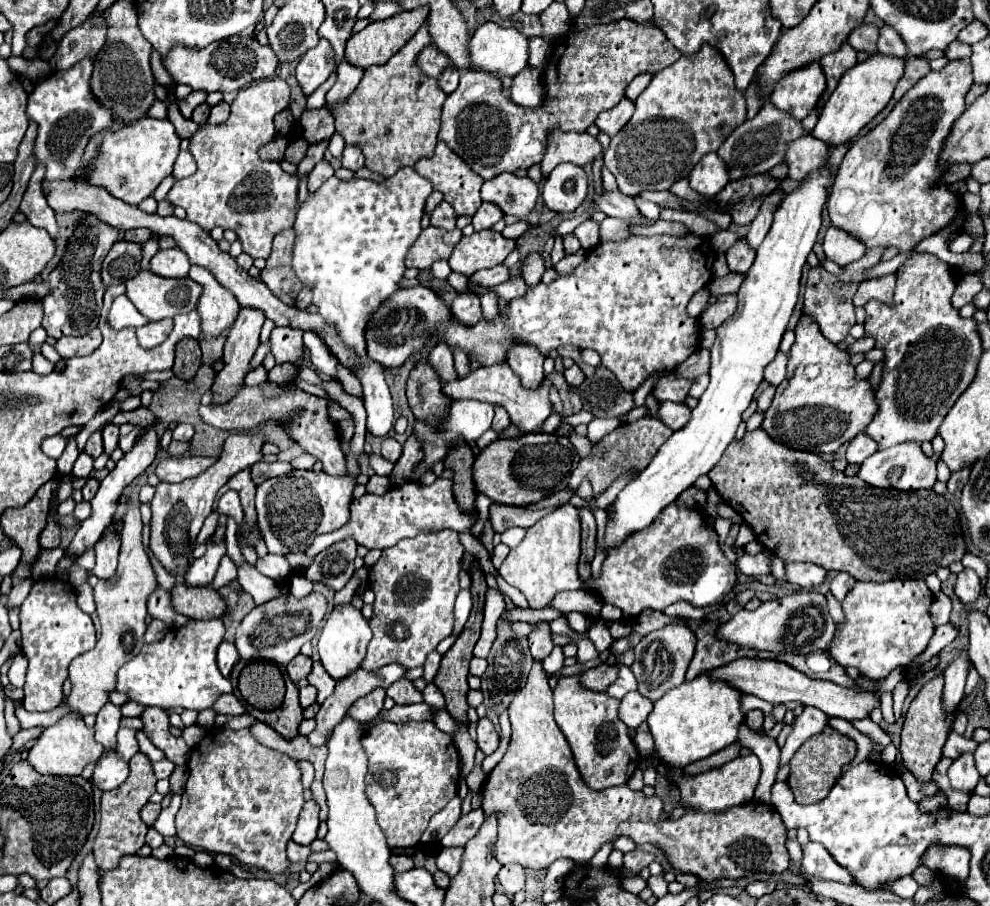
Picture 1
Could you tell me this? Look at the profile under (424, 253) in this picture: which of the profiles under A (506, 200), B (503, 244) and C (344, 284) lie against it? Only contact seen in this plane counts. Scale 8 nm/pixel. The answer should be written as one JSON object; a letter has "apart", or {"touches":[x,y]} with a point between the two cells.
{"A":"apart","B":{"touches":[454,247]},"C":{"touches":[409,249]}}

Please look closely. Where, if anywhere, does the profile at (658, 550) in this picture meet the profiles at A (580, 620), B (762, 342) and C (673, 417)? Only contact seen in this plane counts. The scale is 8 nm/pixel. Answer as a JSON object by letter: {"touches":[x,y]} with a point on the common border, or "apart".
{"A":"apart","B":{"touches":[642,529]},"C":"apart"}

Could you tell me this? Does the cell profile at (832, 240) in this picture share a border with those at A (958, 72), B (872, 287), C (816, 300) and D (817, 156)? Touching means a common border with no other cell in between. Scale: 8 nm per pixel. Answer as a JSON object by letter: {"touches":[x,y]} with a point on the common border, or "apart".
{"A":{"touches":[851,234]},"B":"apart","C":{"touches":[856,259]},"D":"apart"}

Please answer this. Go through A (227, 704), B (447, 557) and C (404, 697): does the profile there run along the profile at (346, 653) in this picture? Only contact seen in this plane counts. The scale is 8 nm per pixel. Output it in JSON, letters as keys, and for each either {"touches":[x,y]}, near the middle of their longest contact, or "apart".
{"A":"apart","B":{"touches":[367,644]},"C":"apart"}

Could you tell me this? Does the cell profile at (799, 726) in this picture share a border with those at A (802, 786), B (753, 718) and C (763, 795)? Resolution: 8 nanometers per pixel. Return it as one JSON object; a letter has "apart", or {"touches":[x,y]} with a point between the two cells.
{"A":{"touches":[805,741]},"B":"apart","C":{"touches":[780,757]}}

